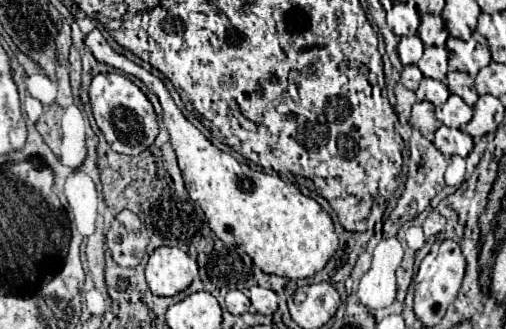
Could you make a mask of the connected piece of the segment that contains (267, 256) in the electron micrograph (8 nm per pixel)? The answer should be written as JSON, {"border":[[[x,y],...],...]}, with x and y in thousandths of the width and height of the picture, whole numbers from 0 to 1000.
{"border":[[[186,88],[170,106],[170,143],[190,173],[190,185],[237,210],[249,228],[273,234],[312,301],[324,337],[324,386],[336,404],[336,435],[352,471],[352,502],[372,574],[372,593],[391,617],[411,666],[415,696],[431,726],[451,745],[474,745],[522,830],[569,842],[569,848],[605,848],[621,842],[664,769],[668,714],[652,653],[613,599],[597,593],[577,556],[557,550],[549,532],[530,532],[498,520],[490,502],[466,489],[455,465],[423,447],[348,325],[324,252],[261,191],[245,167],[229,161],[202,100]]]}

